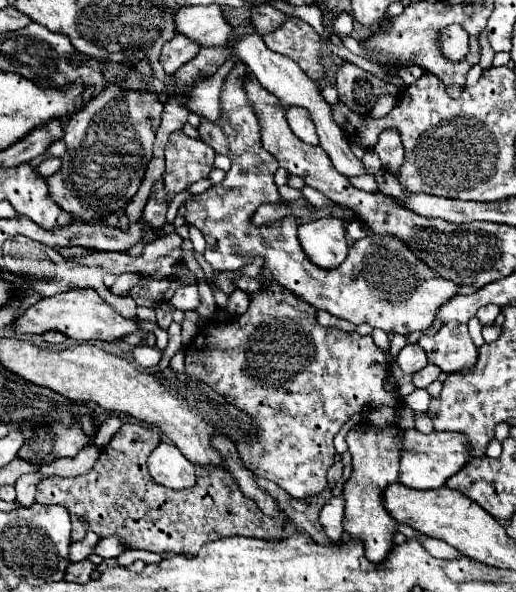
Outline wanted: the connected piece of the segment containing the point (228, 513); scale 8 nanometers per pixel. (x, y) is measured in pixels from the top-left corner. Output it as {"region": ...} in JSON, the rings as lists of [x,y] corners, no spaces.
{"region":[[[123,424],[121,430],[113,436],[113,440],[103,448],[103,454],[95,462],[93,470],[75,476],[75,478],[47,478],[39,482],[35,500],[39,504],[57,504],[63,506],[71,514],[73,522],[73,542],[81,540],[85,536],[85,528],[81,526],[81,520],[89,522],[89,530],[95,532],[101,538],[107,536],[119,536],[123,538],[131,548],[137,550],[149,550],[155,554],[161,554],[163,558],[171,558],[173,554],[185,554],[193,556],[191,552],[199,552],[203,544],[209,540],[219,540],[221,536],[255,536],[265,540],[279,540],[283,534],[283,516],[265,516],[255,502],[245,498],[239,488],[235,486],[235,480],[231,475],[217,466],[206,467],[195,465],[197,483],[189,490],[169,490],[153,482],[153,478],[147,472],[147,458],[151,450],[159,444],[159,432],[155,428],[147,428],[141,424]]]}

